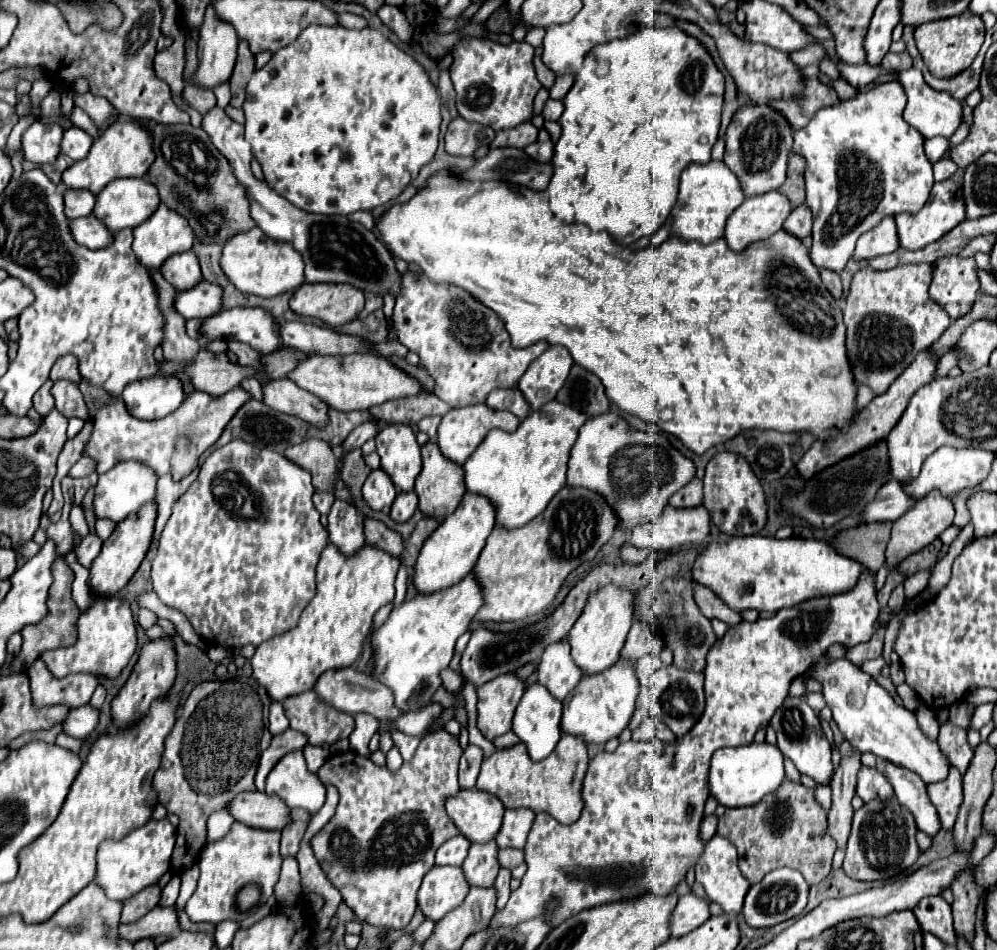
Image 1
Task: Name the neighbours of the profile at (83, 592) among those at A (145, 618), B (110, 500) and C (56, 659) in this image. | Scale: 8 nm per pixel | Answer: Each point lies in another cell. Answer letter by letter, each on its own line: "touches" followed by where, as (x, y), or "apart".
A: apart
B: apart
C: touches (90, 606)

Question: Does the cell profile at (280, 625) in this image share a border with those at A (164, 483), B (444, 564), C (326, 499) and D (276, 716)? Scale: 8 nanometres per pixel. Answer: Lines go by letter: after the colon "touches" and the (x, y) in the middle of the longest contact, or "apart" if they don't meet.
A: touches (174, 502)
B: apart
C: touches (314, 504)
D: apart

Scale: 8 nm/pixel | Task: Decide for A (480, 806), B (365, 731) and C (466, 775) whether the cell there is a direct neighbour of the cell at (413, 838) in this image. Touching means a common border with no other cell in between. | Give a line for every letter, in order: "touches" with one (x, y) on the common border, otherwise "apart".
A: touches (448, 815)
B: touches (359, 753)
C: touches (457, 771)

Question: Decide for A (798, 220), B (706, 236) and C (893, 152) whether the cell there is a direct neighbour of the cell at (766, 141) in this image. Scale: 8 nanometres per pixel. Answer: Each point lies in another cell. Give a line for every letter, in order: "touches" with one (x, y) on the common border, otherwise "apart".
A: apart
B: touches (736, 177)
C: touches (792, 142)

